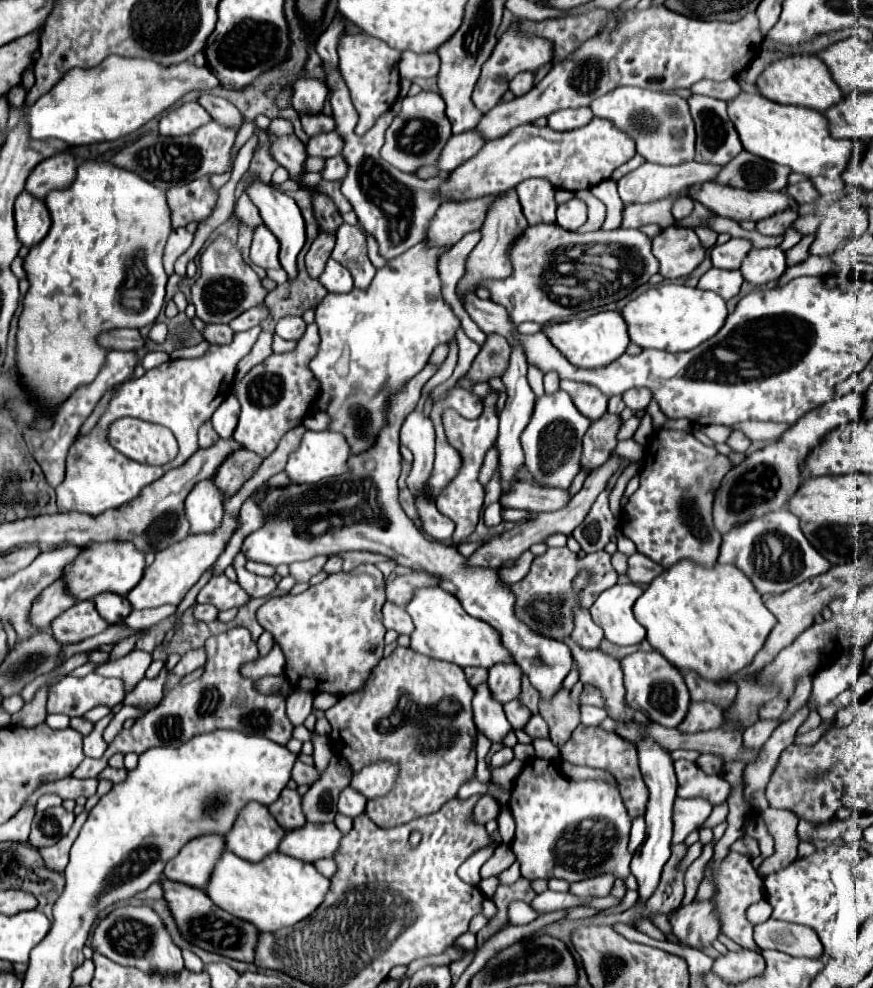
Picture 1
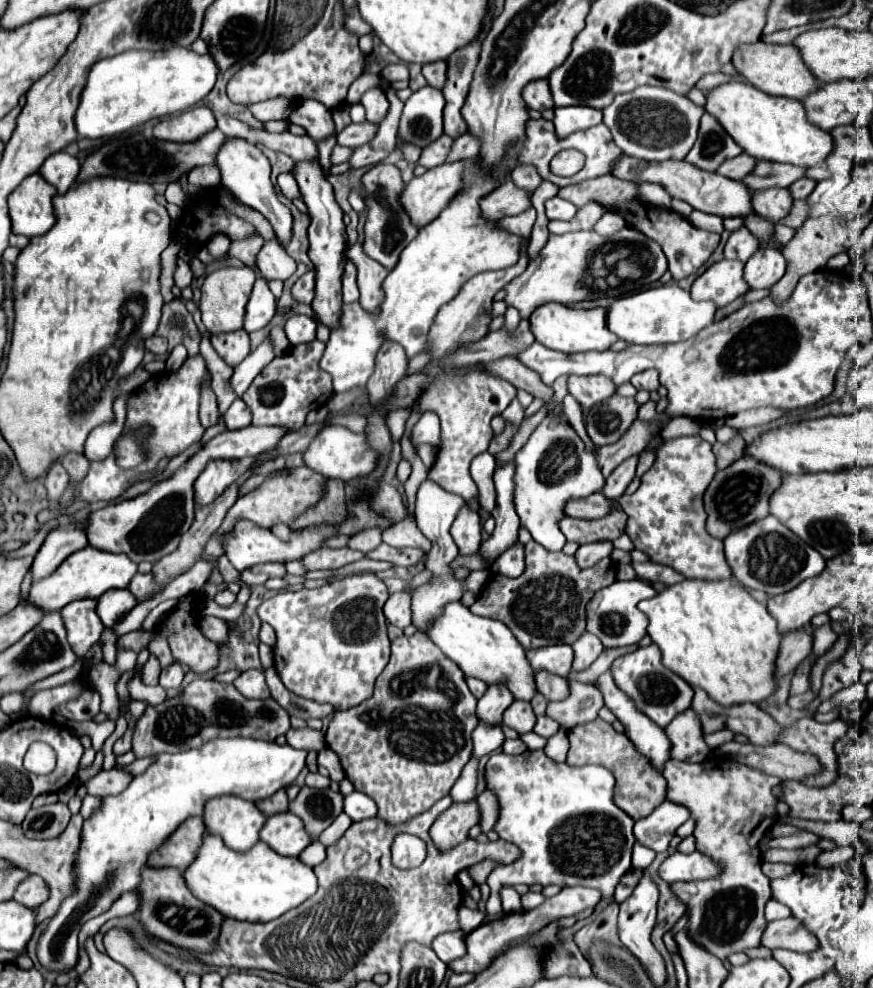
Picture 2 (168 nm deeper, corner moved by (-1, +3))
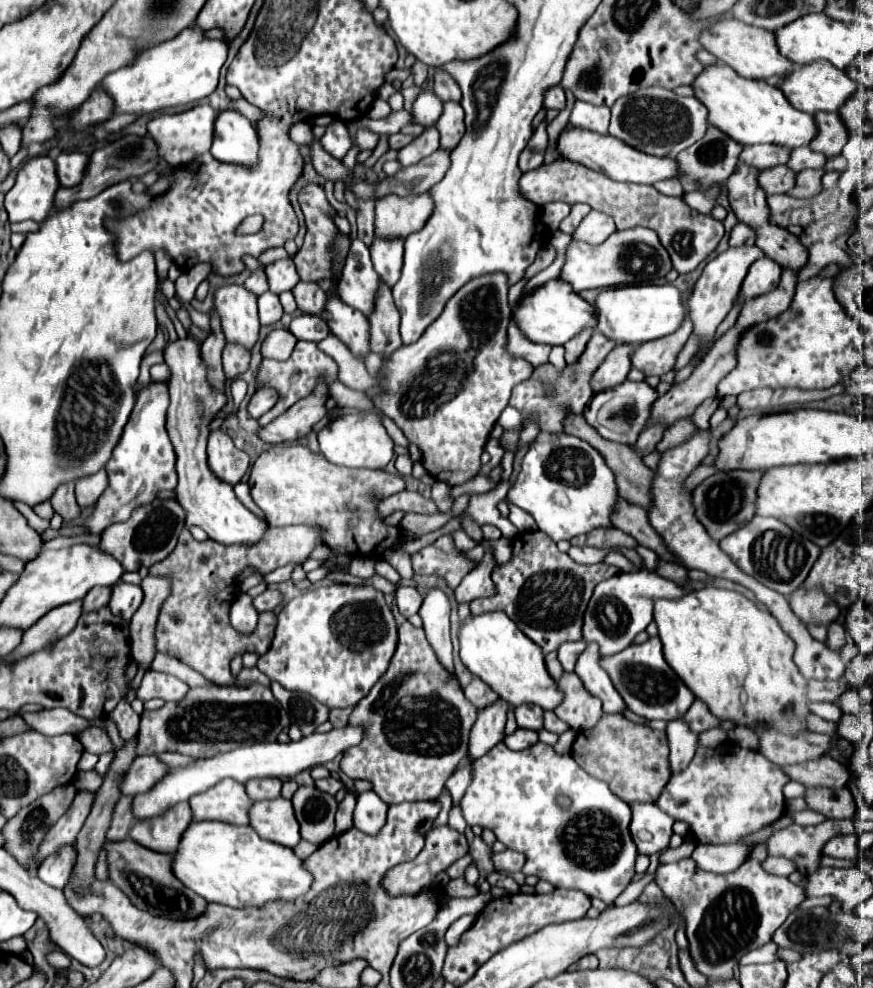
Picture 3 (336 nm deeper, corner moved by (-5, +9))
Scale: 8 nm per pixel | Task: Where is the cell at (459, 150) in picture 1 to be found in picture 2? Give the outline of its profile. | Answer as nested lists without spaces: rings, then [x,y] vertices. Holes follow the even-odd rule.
[[[441,135],[439,139],[435,139],[435,141],[429,143],[427,147],[423,147],[417,165],[425,167],[425,169],[431,169],[431,167],[437,167],[437,165],[445,163],[445,157],[447,157],[447,151],[449,151],[451,143],[453,143],[451,137]]]

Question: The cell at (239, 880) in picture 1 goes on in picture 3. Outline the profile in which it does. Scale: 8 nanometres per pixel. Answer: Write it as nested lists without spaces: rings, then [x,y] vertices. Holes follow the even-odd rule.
[[[193,821],[173,855],[175,875],[207,903],[263,907],[271,901],[293,901],[311,889],[313,877],[293,849],[261,839],[255,829],[221,821]]]

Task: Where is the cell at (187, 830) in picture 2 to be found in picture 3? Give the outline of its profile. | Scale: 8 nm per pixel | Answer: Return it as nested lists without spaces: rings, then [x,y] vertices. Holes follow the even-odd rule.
[[[179,803],[163,817],[137,821],[131,829],[131,839],[151,851],[173,855],[179,847],[183,831],[191,825],[191,821],[193,813],[189,803]]]

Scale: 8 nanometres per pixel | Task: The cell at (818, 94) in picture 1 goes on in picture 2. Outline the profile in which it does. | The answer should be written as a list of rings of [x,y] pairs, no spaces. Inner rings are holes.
[[[757,41],[751,45],[739,45],[731,57],[733,67],[739,75],[743,75],[753,87],[769,93],[791,99],[803,99],[811,91],[819,87],[819,81],[809,73],[805,63],[801,61],[799,51],[793,45],[771,45],[765,41]]]

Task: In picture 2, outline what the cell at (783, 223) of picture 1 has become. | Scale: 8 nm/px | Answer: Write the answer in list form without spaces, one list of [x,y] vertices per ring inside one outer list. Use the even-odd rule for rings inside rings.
[[[789,189],[751,191],[751,205],[757,215],[767,217],[773,223],[777,223],[779,219],[783,219],[789,213],[789,209],[793,205],[793,197],[791,197]]]

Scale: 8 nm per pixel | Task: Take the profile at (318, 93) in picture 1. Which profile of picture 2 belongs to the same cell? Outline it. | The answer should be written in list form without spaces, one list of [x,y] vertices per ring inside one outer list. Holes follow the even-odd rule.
[[[305,99],[301,105],[297,105],[291,111],[289,121],[305,127],[307,135],[313,141],[323,141],[323,139],[335,135],[335,123],[333,123],[331,111],[313,99]]]

